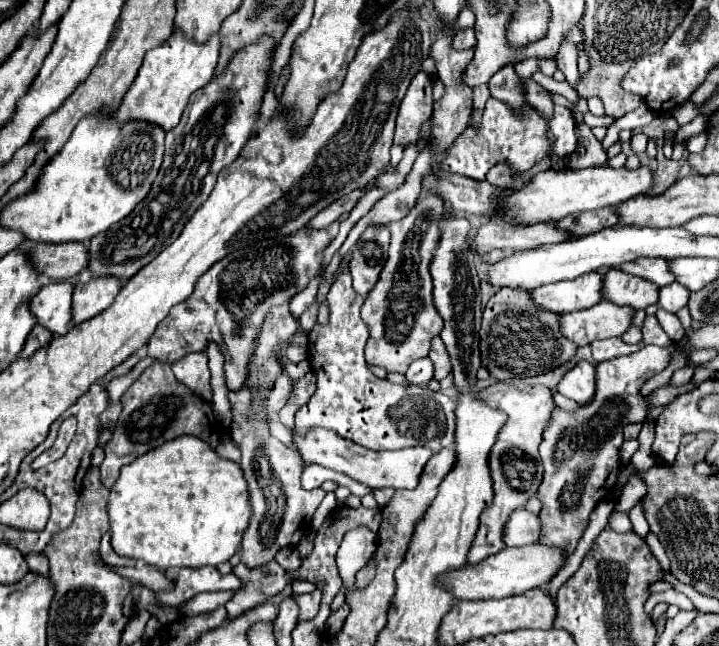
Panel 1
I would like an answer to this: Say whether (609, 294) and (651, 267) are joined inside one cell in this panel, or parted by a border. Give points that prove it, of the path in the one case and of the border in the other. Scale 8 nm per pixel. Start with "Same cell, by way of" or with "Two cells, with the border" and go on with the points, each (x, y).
Two cells, with the border (620, 267), (627, 273), (635, 274), (640, 278), (646, 278), (647, 281), (654, 282), (655, 285), (658, 285), (660, 287)

